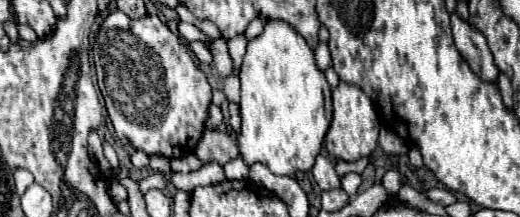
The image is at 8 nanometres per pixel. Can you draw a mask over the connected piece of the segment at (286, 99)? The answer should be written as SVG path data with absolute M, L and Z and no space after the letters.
M268 21L264 31L248 41L248 51L244 55L240 67L240 117L242 127L238 133L238 151L242 161L250 167L254 163L264 163L274 175L288 175L296 177L298 171L308 173L314 165L316 155L322 149L324 135L332 121L332 101L330 101L330 87L326 83L324 73L314 63L314 51L308 43L284 21Z

